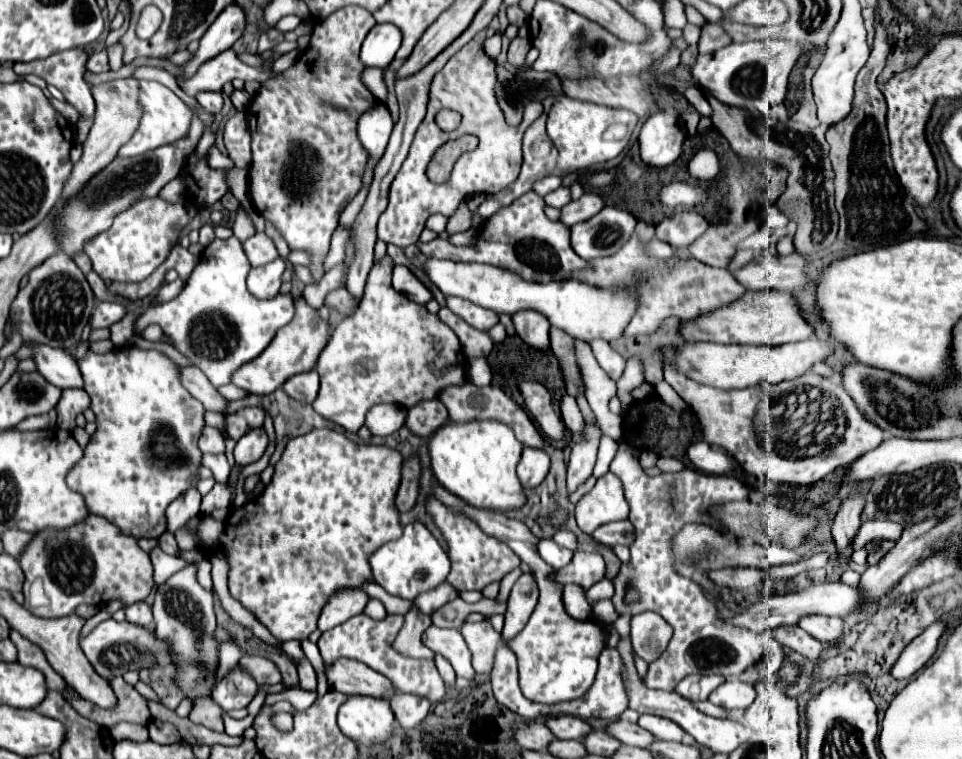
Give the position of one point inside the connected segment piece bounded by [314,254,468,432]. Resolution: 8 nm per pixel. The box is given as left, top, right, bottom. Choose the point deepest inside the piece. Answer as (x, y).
(391, 349)

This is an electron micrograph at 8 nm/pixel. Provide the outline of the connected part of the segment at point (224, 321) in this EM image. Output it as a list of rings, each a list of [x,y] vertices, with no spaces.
[[[232,236],[228,240],[214,240],[210,246],[204,248],[200,256],[200,264],[194,268],[192,276],[188,278],[184,290],[170,302],[150,308],[136,320],[136,330],[144,330],[148,324],[158,324],[166,336],[170,336],[176,348],[188,356],[218,388],[232,382],[232,374],[246,362],[260,356],[266,346],[276,336],[278,328],[288,324],[294,316],[294,300],[290,294],[272,300],[258,300],[246,288],[246,276],[250,272],[250,262],[242,250],[242,244]]]

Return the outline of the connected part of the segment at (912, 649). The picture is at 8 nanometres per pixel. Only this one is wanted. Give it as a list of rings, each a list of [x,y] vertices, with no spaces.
[[[936,622],[932,626],[928,626],[918,638],[914,638],[898,656],[896,664],[892,666],[890,674],[896,680],[902,678],[910,678],[914,676],[934,654],[936,646],[938,646],[938,638],[944,634],[944,622]]]

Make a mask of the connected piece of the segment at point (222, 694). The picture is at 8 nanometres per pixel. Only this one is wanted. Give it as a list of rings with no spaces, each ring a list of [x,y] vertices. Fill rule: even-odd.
[[[234,668],[224,680],[220,680],[214,690],[212,690],[212,700],[224,710],[238,710],[238,708],[246,708],[250,704],[250,700],[256,696],[258,692],[258,684],[252,682],[252,678],[248,678],[248,674],[244,674],[240,668]]]

